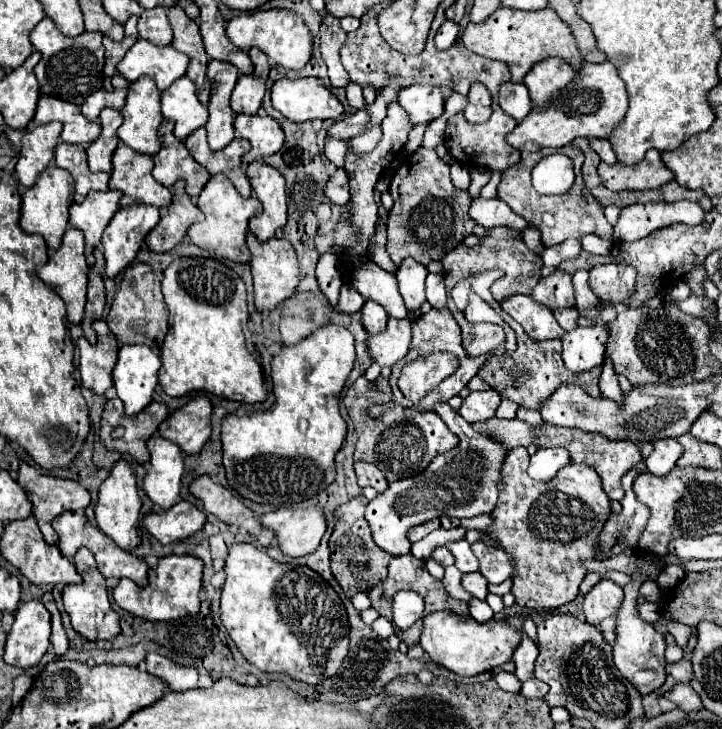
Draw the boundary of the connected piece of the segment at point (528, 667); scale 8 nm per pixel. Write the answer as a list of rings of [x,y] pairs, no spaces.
[[[522,631],[521,642],[517,648],[515,648],[515,654],[513,654],[513,660],[515,660],[515,674],[519,676],[519,680],[527,680],[527,678],[533,678],[533,664],[539,655],[539,650],[528,635]]]

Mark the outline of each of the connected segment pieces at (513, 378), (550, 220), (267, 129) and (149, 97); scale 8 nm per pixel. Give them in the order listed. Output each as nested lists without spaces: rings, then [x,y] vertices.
[[[499,310],[499,314],[517,332],[517,352],[515,352],[515,360],[511,360],[511,366],[495,366],[495,368],[491,366],[491,368],[485,368],[485,374],[479,374],[495,390],[499,390],[507,398],[513,398],[519,406],[525,406],[525,408],[531,408],[531,410],[537,410],[539,404],[549,394],[553,394],[553,388],[557,388],[557,386],[561,386],[565,382],[581,386],[591,396],[599,396],[601,394],[599,384],[597,384],[599,382],[599,374],[601,374],[601,366],[593,368],[591,374],[573,374],[573,372],[569,372],[565,368],[563,360],[561,360],[561,340],[557,340],[557,338],[555,340],[535,340],[535,344],[533,344],[533,340],[525,334],[525,330],[511,316],[507,316],[503,310]]]
[[[565,146],[565,148],[559,150],[559,154],[569,156],[573,160],[573,166],[575,166],[575,184],[571,186],[569,192],[565,192],[561,196],[543,196],[531,186],[531,170],[547,154],[557,154],[557,150],[555,148],[545,148],[543,152],[521,152],[519,164],[501,172],[501,184],[497,188],[499,198],[503,202],[507,202],[509,208],[515,214],[523,216],[529,222],[529,226],[533,226],[541,232],[543,246],[555,246],[555,244],[561,244],[567,238],[581,238],[585,234],[597,234],[599,238],[611,240],[613,228],[607,222],[607,218],[603,216],[603,208],[585,190],[585,184],[583,184],[583,178],[581,178],[581,166],[583,166],[585,156],[583,156],[581,150],[577,150],[573,146]]]
[[[239,114],[235,120],[235,130],[239,132],[239,136],[251,142],[251,150],[243,156],[243,162],[265,158],[279,152],[279,148],[283,146],[283,130],[271,116]]]
[[[141,76],[129,86],[127,102],[123,110],[123,124],[117,130],[117,136],[123,144],[135,152],[155,156],[161,148],[157,138],[161,116],[161,92],[157,90],[153,78]]]

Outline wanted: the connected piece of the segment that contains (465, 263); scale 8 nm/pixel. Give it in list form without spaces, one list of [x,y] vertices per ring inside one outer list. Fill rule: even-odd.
[[[491,228],[489,234],[481,240],[481,246],[467,248],[465,244],[459,244],[457,248],[449,250],[443,258],[445,286],[447,286],[449,292],[459,280],[475,276],[477,272],[493,270],[493,268],[503,270],[503,276],[499,278],[499,296],[495,298],[497,302],[503,302],[503,300],[507,300],[509,296],[515,296],[515,294],[523,294],[523,288],[525,290],[533,288],[541,280],[541,272],[539,272],[541,266],[543,266],[541,258],[523,244],[521,232],[515,232],[515,230],[509,230],[509,228]]]

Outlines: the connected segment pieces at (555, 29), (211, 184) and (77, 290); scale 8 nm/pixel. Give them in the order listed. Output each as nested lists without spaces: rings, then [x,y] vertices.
[[[499,6],[485,22],[481,24],[469,22],[461,36],[461,42],[467,50],[479,56],[507,62],[513,82],[523,82],[527,72],[537,62],[547,58],[563,58],[565,62],[571,64],[575,72],[581,72],[585,64],[585,58],[581,56],[581,50],[573,40],[573,32],[569,32],[569,26],[551,8],[539,12],[523,12]]]
[[[215,174],[215,176],[209,178],[203,192],[199,194],[197,206],[205,214],[205,220],[197,222],[189,228],[187,234],[189,234],[191,242],[197,244],[199,248],[213,252],[215,256],[221,256],[221,258],[227,258],[227,260],[233,260],[233,262],[249,262],[251,252],[249,252],[247,242],[245,242],[247,224],[249,224],[249,218],[261,214],[263,204],[255,196],[243,198],[227,176]]]
[[[67,228],[63,242],[59,246],[59,250],[55,250],[49,256],[49,262],[37,272],[37,276],[51,288],[55,290],[65,306],[67,306],[67,320],[73,324],[79,324],[83,318],[83,308],[85,308],[85,292],[87,292],[87,262],[83,256],[83,232],[77,228]]]

